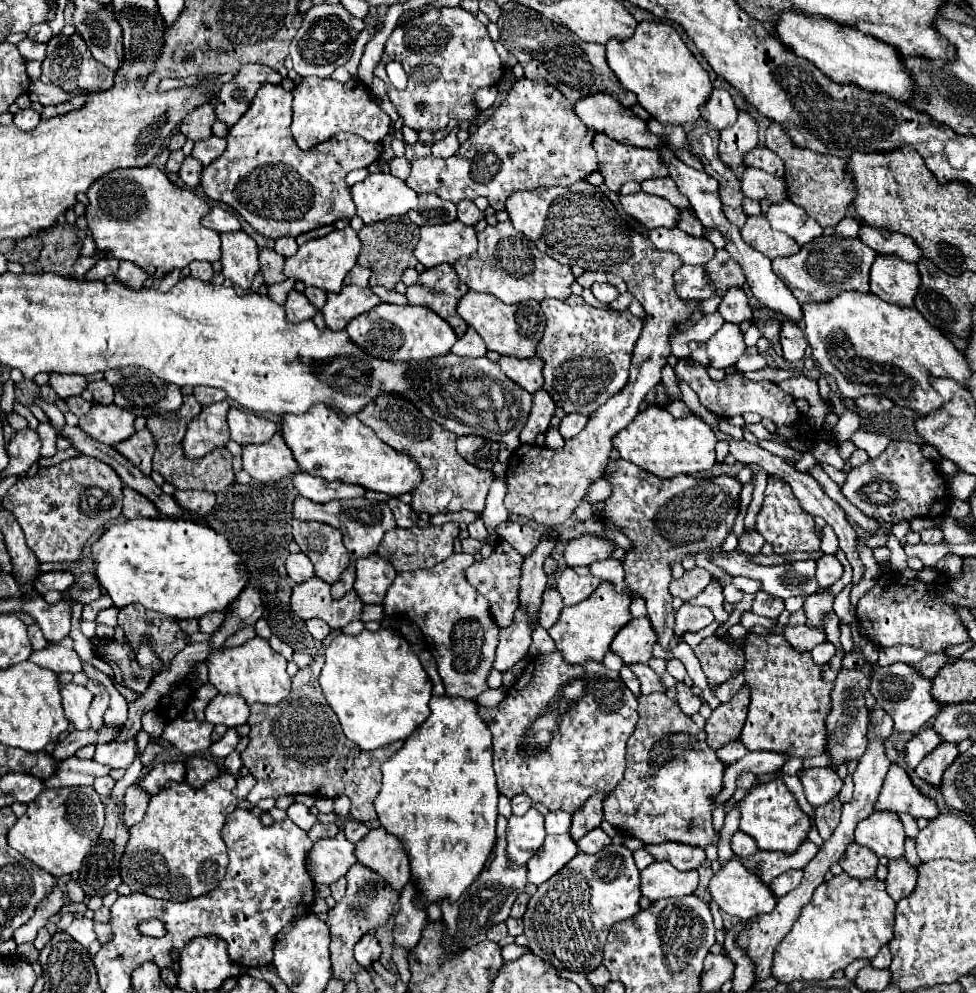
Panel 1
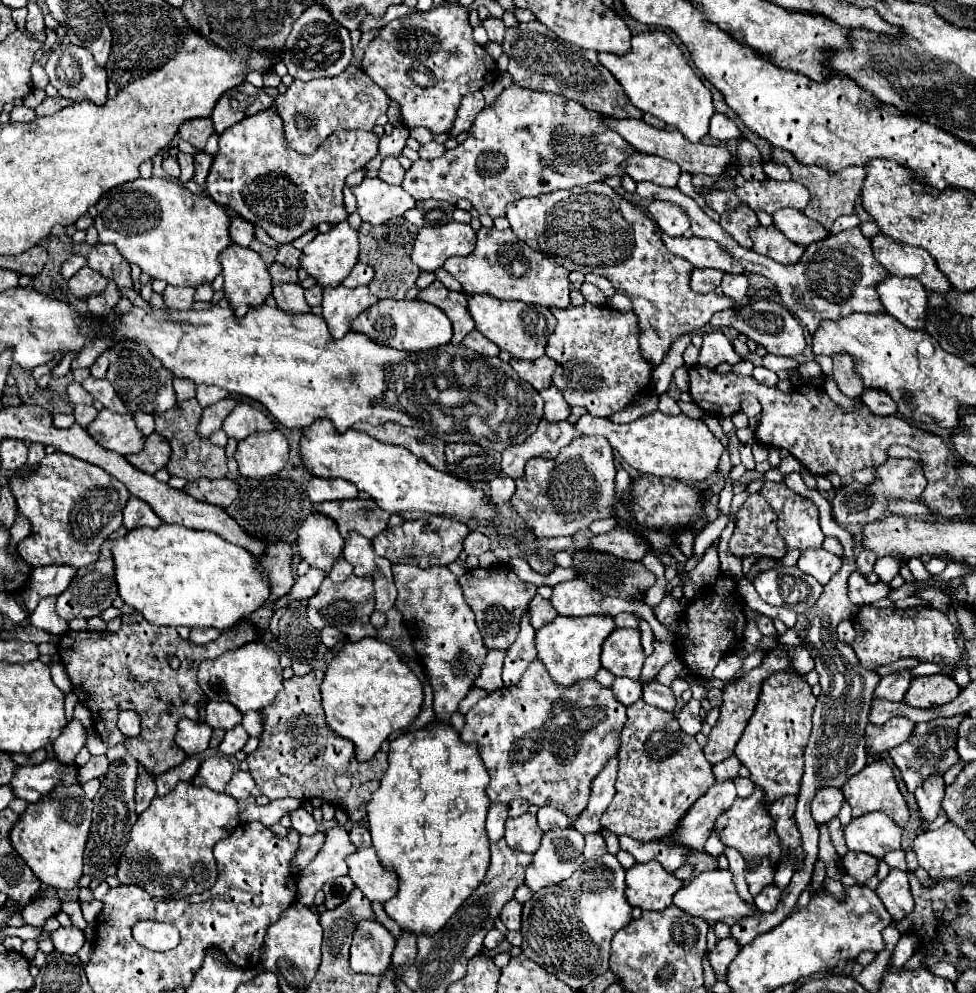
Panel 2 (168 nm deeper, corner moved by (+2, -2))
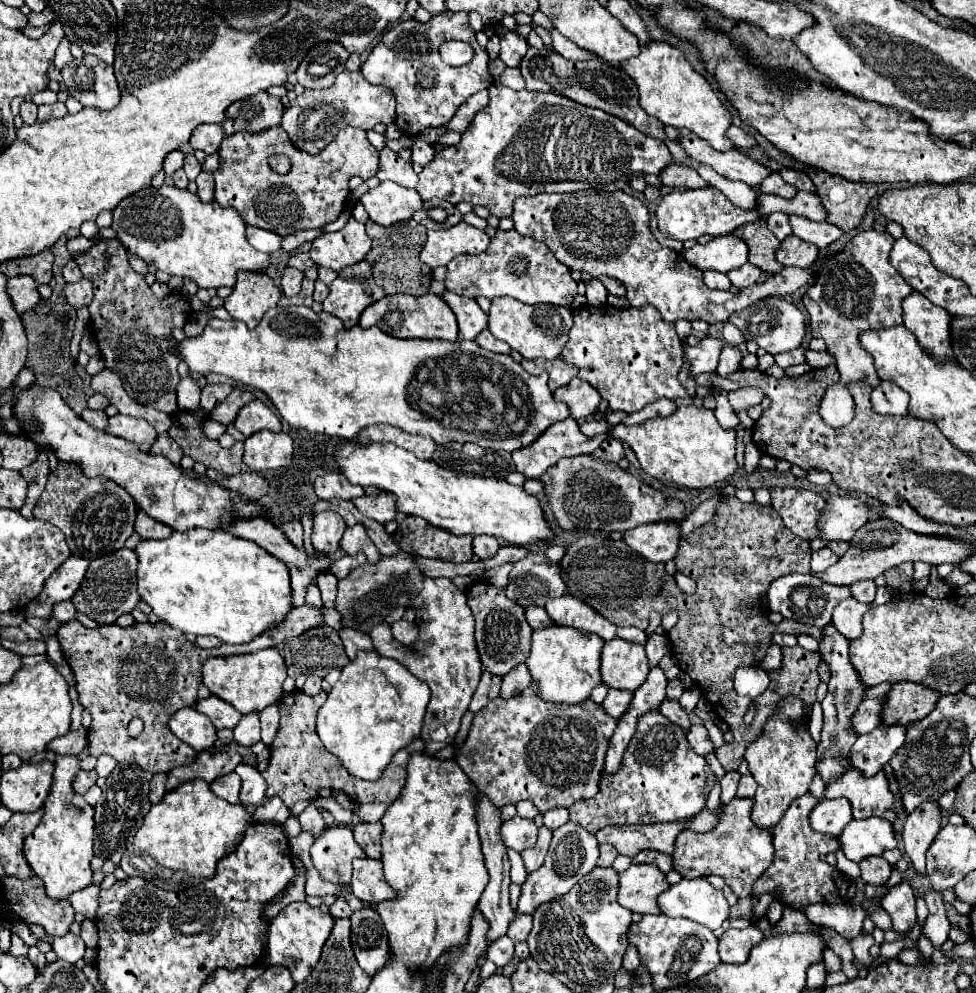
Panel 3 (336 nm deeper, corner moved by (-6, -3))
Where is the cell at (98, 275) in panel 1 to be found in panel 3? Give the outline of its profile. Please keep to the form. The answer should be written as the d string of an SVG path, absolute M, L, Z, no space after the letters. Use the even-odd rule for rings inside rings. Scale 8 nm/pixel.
M82 277L80 281L76 283L66 283L64 287L64 293L66 293L66 299L72 307L84 307L84 305L90 305L92 301L92 281L88 281L86 277Z

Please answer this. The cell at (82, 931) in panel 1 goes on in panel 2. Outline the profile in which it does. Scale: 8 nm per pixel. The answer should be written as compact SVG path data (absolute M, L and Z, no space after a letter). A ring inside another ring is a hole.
M68 926L68 928L58 928L56 932L50 934L50 940L54 944L54 948L62 954L76 954L82 944L84 944L84 932L74 928L74 926Z

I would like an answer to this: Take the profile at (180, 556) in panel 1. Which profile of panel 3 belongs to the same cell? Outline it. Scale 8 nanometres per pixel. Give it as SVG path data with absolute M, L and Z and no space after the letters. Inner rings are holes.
M190 529L184 533L174 531L168 539L142 539L136 545L136 555L138 555L138 571L136 571L136 583L138 583L138 593L140 599L146 601L152 607L152 613L168 623L170 627L174 627L176 631L182 633L194 633L194 635L214 635L218 637L222 643L230 643L230 645L240 645L240 643L248 643L252 641L256 635L260 635L262 631L266 631L270 625L276 625L284 619L284 615L290 611L290 577L288 577L288 569L282 561L278 561L276 557L272 557L270 553L266 553L264 549L260 549L256 543L252 541L244 541L240 537L234 537L230 533L224 533L220 529Z

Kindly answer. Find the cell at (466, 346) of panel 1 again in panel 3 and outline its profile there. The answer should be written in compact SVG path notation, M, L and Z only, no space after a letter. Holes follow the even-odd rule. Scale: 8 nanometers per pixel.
M488 329L476 337L476 343L478 343L482 349L488 349L488 351L492 351L492 353L510 353L510 347L508 347L504 341L498 341Z

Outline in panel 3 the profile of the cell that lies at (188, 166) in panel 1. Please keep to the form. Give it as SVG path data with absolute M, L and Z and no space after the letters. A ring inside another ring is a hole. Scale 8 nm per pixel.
M186 155L186 159L184 159L184 171L186 171L188 179L194 181L198 177L198 173L202 171L202 163L194 155Z

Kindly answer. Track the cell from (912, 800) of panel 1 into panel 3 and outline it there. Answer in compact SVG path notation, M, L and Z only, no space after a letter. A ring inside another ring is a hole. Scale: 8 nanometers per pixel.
M850 769L836 783L830 783L824 795L826 799L846 797L852 803L854 819L868 819L876 815L892 823L896 821L894 793L890 791L890 781L884 771L866 777L862 771Z

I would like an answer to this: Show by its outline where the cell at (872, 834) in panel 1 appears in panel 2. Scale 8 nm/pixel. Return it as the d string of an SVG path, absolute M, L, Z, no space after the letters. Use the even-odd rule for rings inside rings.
M880 812L852 818L844 828L848 850L866 852L876 858L882 858L890 850L900 850L900 834L900 826Z

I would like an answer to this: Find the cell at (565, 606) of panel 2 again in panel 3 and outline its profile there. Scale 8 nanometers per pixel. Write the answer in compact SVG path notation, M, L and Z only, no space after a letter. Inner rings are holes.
M570 593L558 599L548 599L546 611L556 625L568 625L586 635L596 633L606 641L616 637L616 627L608 619L604 619L598 611L592 611L588 603Z

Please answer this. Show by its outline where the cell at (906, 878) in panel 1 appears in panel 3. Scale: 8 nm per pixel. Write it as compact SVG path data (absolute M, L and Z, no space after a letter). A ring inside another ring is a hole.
M906 881L898 883L884 895L882 909L892 917L894 931L906 933L916 923L916 905L914 903L916 903L914 889Z

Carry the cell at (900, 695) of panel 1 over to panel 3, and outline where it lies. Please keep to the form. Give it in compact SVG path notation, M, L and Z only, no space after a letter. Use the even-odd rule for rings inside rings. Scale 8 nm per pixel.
M906 725L879 727L868 735L860 735L852 747L852 767L864 771L864 775L876 775L906 741Z

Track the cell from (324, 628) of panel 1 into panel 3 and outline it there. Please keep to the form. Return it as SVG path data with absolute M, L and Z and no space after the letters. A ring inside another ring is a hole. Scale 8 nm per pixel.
M342 629L340 631L340 639L344 643L344 649L346 649L346 655L350 659L354 659L356 651L360 649L372 649L372 641L368 635L360 633L360 631L352 631L352 629Z

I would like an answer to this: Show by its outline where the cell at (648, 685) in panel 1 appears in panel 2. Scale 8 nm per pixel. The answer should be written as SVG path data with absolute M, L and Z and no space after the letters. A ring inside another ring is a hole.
M658 680L654 682L648 682L644 684L644 696L642 700L650 706L656 706L656 708L662 708L666 712L674 712L674 706L676 706L676 698L672 694L672 690L668 686L662 686Z

